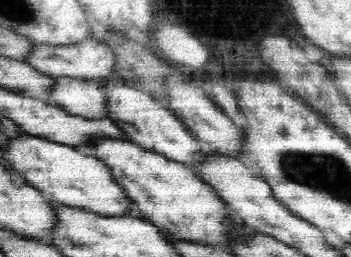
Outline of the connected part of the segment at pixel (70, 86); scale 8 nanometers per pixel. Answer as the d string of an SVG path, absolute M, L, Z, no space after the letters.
M56 77L52 86L50 101L73 116L86 119L108 117L106 89L100 81L88 79Z

